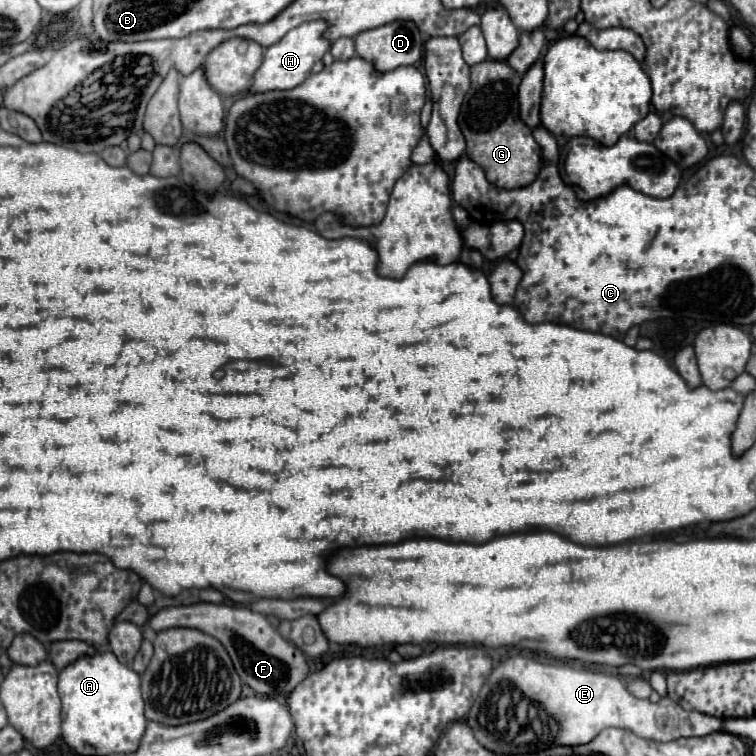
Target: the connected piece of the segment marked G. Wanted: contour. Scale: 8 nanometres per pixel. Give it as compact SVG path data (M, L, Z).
M487 59L471 67L471 89L465 95L459 127L467 139L467 155L479 163L487 175L487 181L499 189L517 189L525 187L535 181L541 163L541 147L531 135L531 129L519 119L519 101L517 101L517 87L521 83L521 75L507 61L493 61Z

